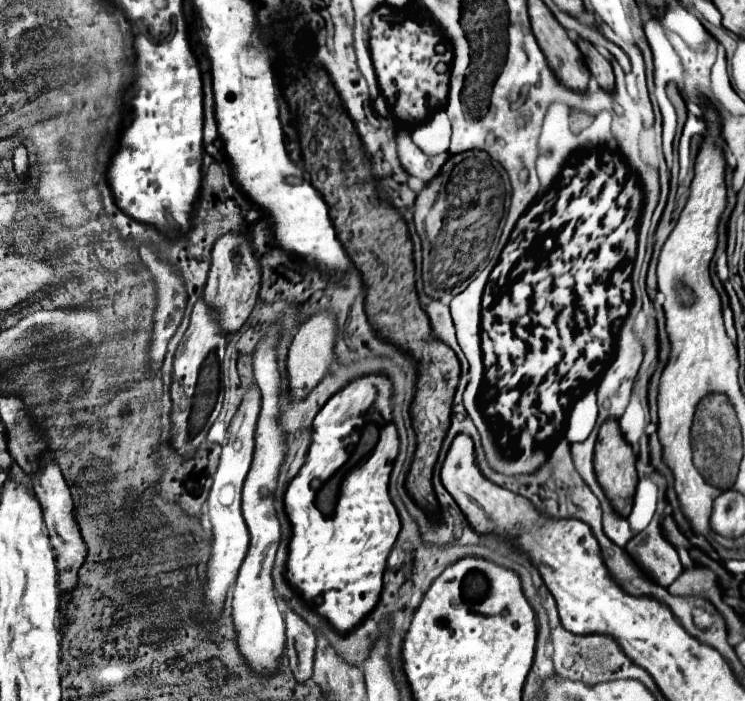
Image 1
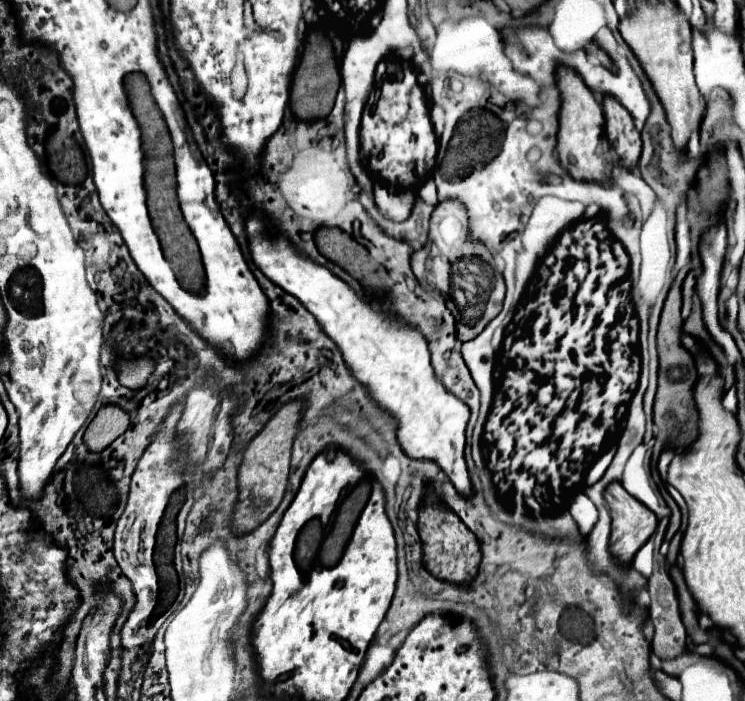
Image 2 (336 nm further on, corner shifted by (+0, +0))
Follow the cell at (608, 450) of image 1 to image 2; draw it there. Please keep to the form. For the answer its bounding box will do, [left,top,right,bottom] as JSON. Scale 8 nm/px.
[604,483,658,567]

